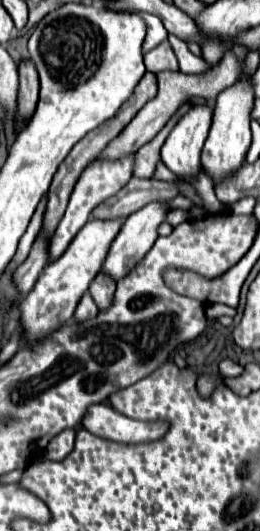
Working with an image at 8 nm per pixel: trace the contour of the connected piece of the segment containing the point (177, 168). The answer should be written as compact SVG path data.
M193 106L171 130L163 148L163 164L179 178L197 178L201 172L201 148L211 128L211 106Z

